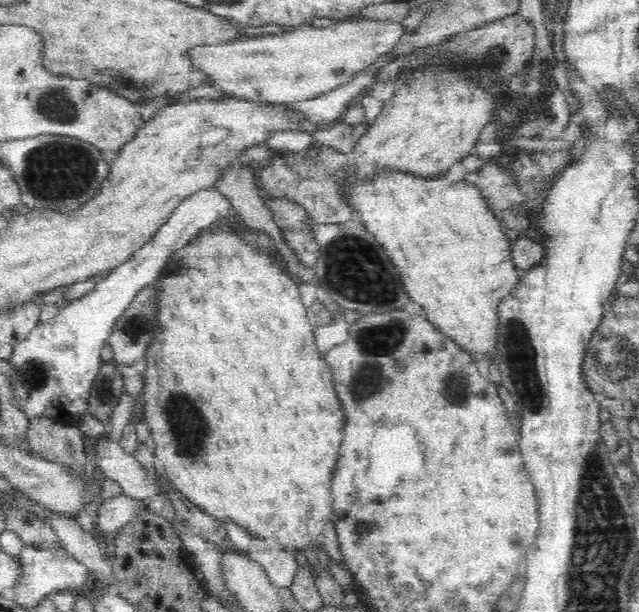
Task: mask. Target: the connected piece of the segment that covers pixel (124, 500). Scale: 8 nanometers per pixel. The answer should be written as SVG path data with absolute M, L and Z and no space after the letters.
M124 492L120 496L109 498L97 510L98 522L95 532L96 534L117 532L136 520L140 510L146 508L146 501L136 499Z

